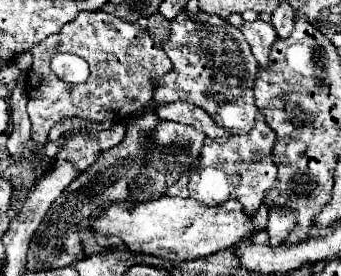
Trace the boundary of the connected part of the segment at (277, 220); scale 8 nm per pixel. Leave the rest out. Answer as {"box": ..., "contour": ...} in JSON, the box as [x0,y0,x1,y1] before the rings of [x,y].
{"box":[267,207,297,247],"contour":[[[273,207],[273,209],[269,211],[267,233],[269,233],[269,237],[271,237],[271,245],[273,245],[273,247],[279,245],[281,241],[285,241],[285,239],[289,237],[289,233],[293,231],[293,227],[295,227],[295,223],[297,223],[295,217],[297,217],[297,213],[295,213],[293,209],[287,209],[287,207],[283,207],[283,209]]]}

